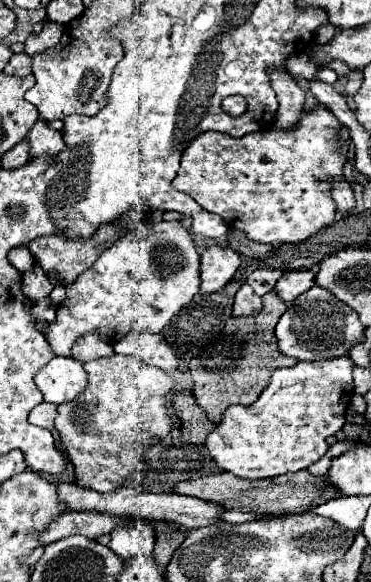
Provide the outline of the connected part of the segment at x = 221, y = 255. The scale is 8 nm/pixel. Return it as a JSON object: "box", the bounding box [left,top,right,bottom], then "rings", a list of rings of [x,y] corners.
{"box":[201,247,239,293],"rings":[[[209,247],[201,255],[201,293],[217,293],[225,289],[239,269],[239,253],[231,247]]]}

